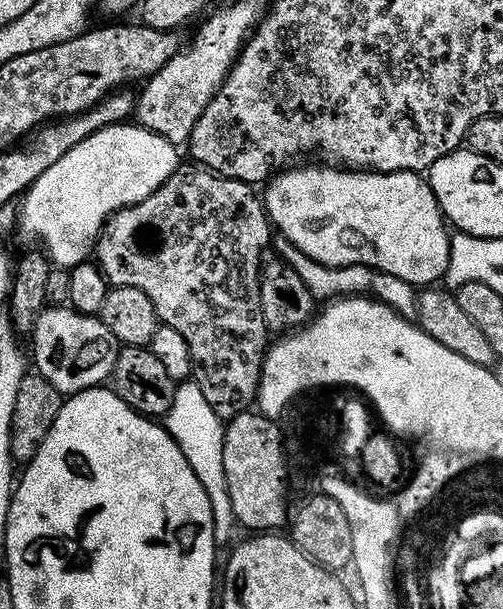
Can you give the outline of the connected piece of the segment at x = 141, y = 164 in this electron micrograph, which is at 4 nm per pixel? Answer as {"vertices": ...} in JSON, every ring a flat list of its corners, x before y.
{"vertices":[[120,124,107,126,104,130,93,132,81,144,69,148,57,164,45,168,30,190,22,195,23,210,18,211,17,226,27,234,36,234,43,238,42,245,52,263,59,268,70,268,78,262,88,261,94,251,95,239,103,229,108,218,123,206,131,206,149,197,181,164,180,151,169,140,149,132,138,124]]}

